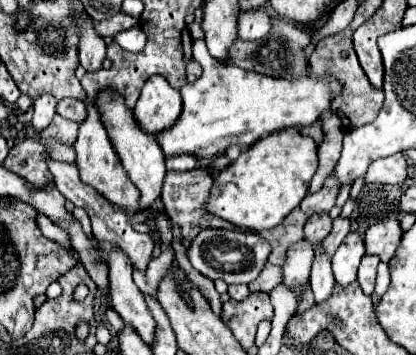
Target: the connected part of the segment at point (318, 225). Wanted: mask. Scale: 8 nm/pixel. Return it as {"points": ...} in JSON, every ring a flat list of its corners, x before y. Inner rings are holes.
{"points":[[320,215,320,219,310,219,304,227,304,239,308,243,322,243,324,237,332,229,332,219,328,215]]}

